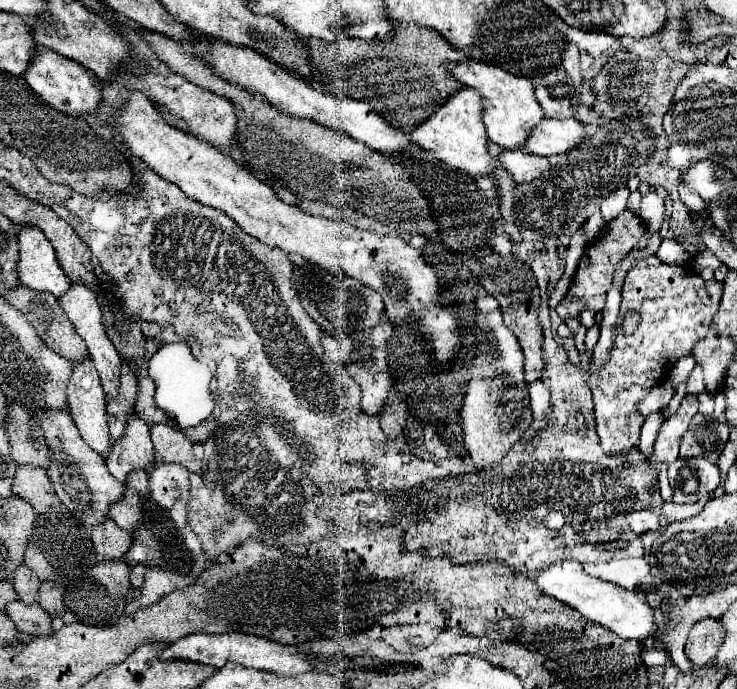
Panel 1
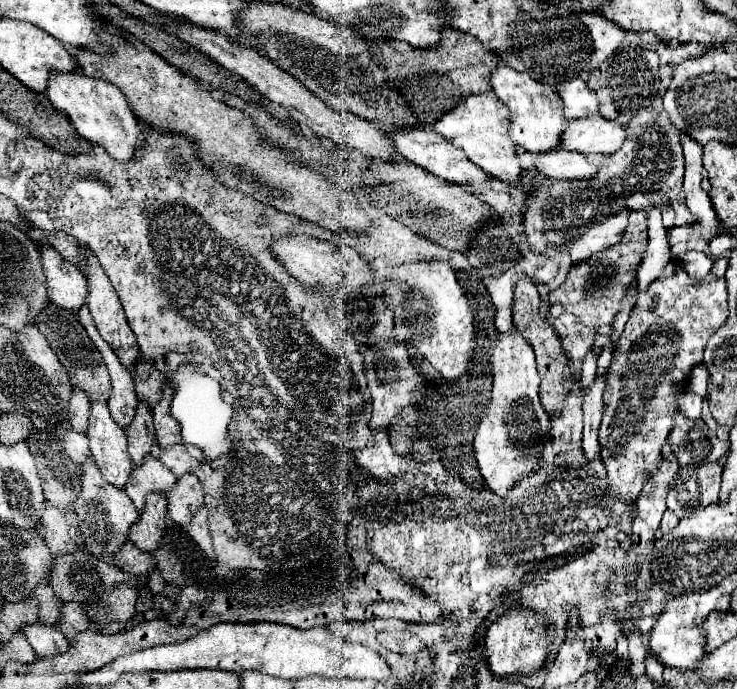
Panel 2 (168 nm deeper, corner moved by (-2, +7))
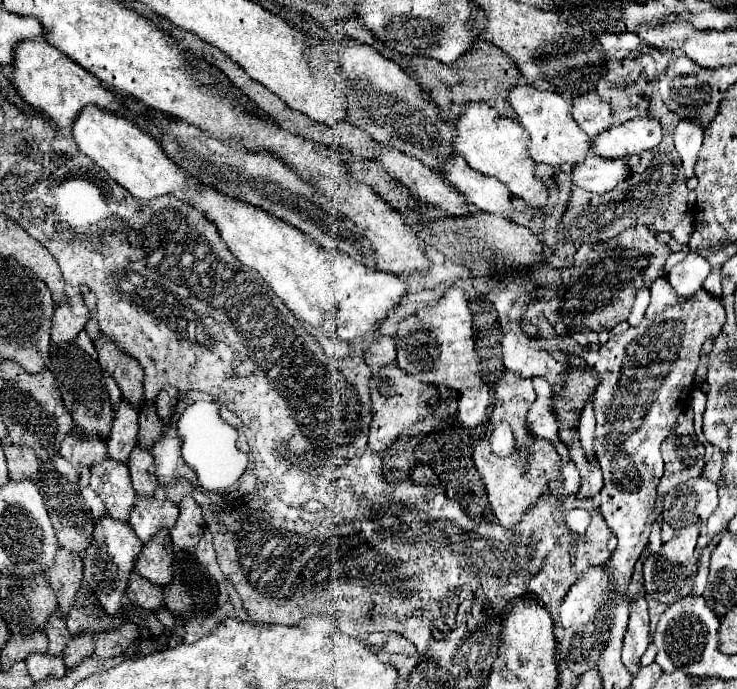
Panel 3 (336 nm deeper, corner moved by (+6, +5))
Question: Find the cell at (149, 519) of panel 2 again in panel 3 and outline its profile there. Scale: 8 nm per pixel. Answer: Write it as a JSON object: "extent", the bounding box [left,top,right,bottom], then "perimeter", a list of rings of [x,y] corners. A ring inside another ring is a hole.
{"extent":[135,529,173,585],"perimeter":[[[159,529],[153,535],[149,545],[143,545],[141,557],[137,557],[135,571],[157,585],[167,585],[171,581],[171,561],[173,561],[173,545],[167,529]]]}

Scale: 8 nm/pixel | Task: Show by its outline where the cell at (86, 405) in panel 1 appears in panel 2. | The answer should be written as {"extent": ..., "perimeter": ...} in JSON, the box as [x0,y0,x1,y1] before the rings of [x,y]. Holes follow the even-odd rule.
{"extent":[87,403,133,489],"perimeter":[[[91,403],[91,425],[87,437],[93,459],[105,481],[123,489],[133,471],[131,457],[127,453],[127,437],[125,431],[113,423],[109,409],[103,403]]]}

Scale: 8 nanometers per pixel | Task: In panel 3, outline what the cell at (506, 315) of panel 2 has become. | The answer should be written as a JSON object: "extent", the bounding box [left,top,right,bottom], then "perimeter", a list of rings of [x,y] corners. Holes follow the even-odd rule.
{"extent":[501,323,567,395],"perimeter":[[[503,323],[501,328],[503,332],[509,330],[509,333],[503,333],[503,336],[507,337],[501,339],[505,367],[523,377],[535,377],[535,375],[547,377],[547,381],[555,389],[555,395],[561,395],[561,373],[565,371],[567,365],[555,361],[547,351],[541,351],[523,343],[519,335],[515,335],[507,323]]]}

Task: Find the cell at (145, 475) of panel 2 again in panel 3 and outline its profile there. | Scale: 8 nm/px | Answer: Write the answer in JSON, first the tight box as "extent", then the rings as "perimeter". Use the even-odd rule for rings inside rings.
{"extent":[129,497,179,543],"perimeter":[[[137,497],[133,505],[133,513],[129,515],[129,525],[137,533],[137,537],[147,543],[153,533],[161,527],[171,527],[177,521],[179,509],[173,501],[159,497]]]}

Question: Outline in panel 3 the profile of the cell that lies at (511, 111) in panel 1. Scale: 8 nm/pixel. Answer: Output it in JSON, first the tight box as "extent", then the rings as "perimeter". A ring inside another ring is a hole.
{"extent":[507,85,591,169],"perimeter":[[[515,85],[507,95],[507,101],[517,113],[517,121],[529,133],[529,155],[533,155],[533,161],[547,163],[555,169],[563,169],[567,165],[571,167],[583,161],[589,155],[591,139],[585,131],[577,127],[577,123],[571,117],[571,103],[561,95],[539,91],[531,85]]]}

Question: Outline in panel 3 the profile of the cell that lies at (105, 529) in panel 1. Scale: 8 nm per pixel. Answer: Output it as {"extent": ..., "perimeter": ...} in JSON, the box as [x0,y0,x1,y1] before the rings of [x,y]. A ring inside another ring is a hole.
{"extent":[129,571,163,611],"perimeter":[[[137,571],[129,575],[129,603],[131,605],[141,605],[143,609],[155,611],[157,607],[163,605],[163,595],[161,595],[161,587],[153,585],[151,581],[145,581],[145,577],[141,577]]]}

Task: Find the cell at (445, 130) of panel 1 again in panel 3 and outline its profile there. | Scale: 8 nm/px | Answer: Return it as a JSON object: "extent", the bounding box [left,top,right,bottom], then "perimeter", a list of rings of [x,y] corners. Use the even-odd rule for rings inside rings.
{"extent":[453,103,547,207],"perimeter":[[[485,103],[465,105],[461,115],[453,121],[455,135],[453,135],[453,149],[465,157],[471,169],[497,177],[507,189],[535,207],[543,207],[547,201],[547,189],[543,181],[535,175],[535,161],[527,153],[527,131],[513,119],[497,115],[497,111]]]}

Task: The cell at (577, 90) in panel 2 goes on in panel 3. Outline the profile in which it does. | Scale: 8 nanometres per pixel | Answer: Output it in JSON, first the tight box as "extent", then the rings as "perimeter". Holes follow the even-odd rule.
{"extent":[571,93,613,137],"perimeter":[[[583,93],[571,99],[573,105],[573,119],[577,121],[577,125],[589,135],[595,137],[597,133],[613,127],[611,121],[611,107],[599,99],[597,93]]]}

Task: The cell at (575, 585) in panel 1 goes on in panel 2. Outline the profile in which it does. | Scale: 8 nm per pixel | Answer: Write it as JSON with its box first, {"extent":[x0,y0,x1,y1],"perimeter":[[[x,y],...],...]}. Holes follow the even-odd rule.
{"extent":[649,589,721,669],"perimeter":[[[711,589],[705,593],[689,593],[689,595],[681,595],[675,597],[669,605],[669,609],[665,609],[659,617],[655,627],[651,629],[651,637],[649,637],[649,645],[653,649],[653,653],[657,655],[657,659],[667,665],[667,667],[681,667],[681,669],[691,669],[697,667],[697,663],[707,655],[705,645],[705,629],[701,629],[705,617],[717,609],[717,599],[721,597],[719,589]]]}

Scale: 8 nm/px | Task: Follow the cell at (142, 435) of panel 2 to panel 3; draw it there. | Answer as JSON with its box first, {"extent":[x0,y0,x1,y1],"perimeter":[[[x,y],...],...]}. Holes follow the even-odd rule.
{"extent":[127,443,157,495],"perimeter":[[[137,443],[133,447],[133,453],[129,455],[127,465],[129,465],[137,495],[153,495],[157,487],[157,479],[155,479],[155,465],[153,465],[151,451]]]}

